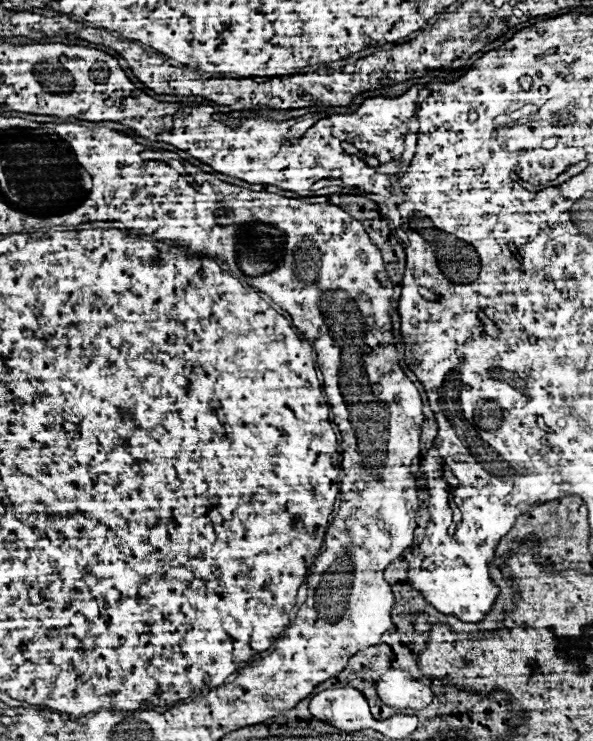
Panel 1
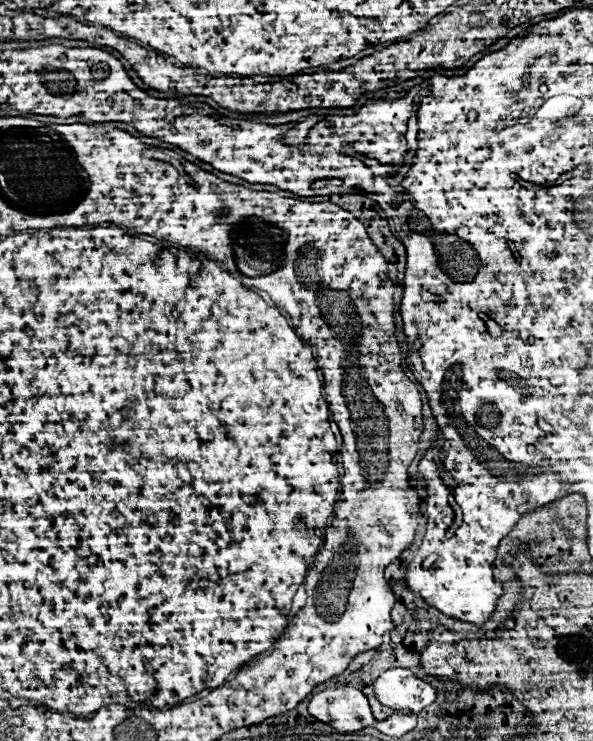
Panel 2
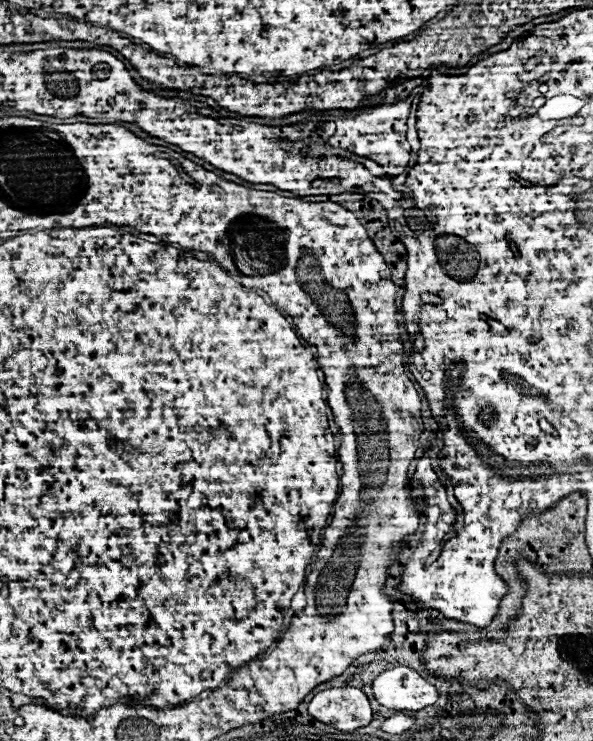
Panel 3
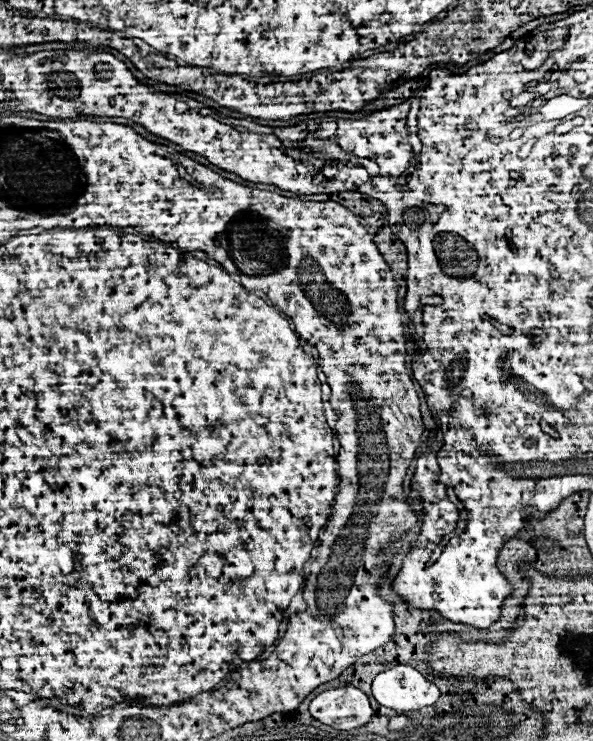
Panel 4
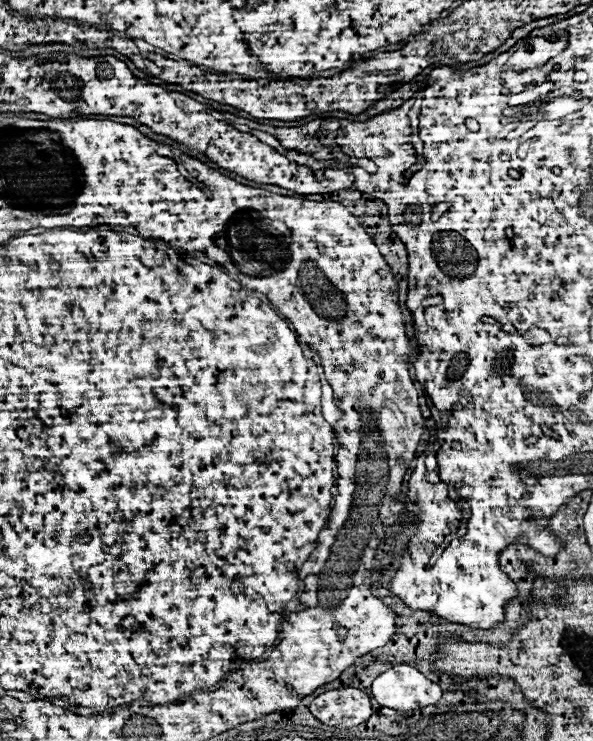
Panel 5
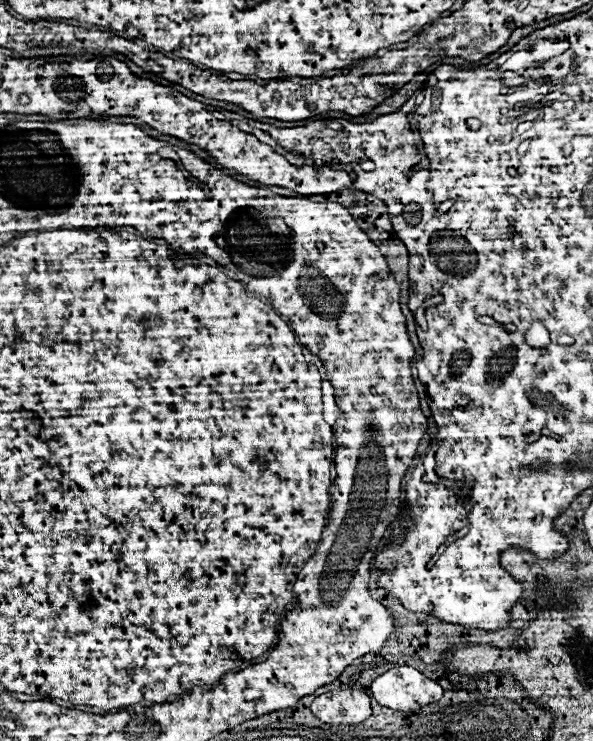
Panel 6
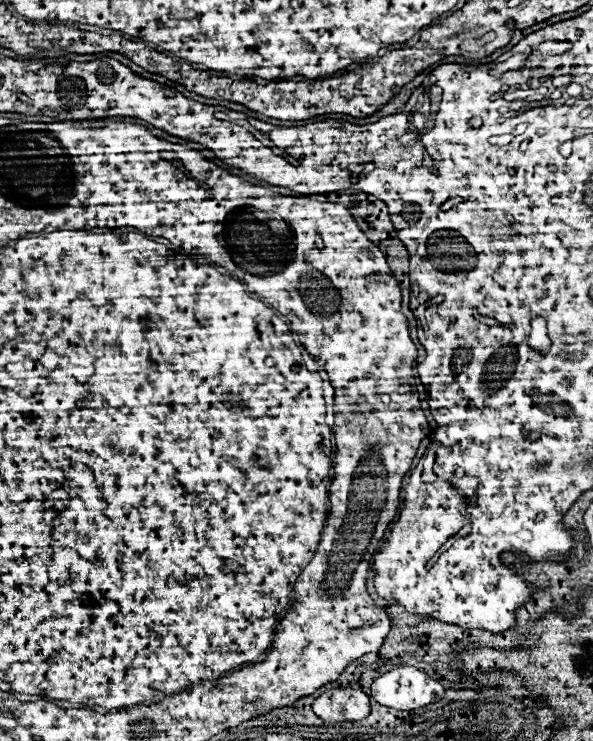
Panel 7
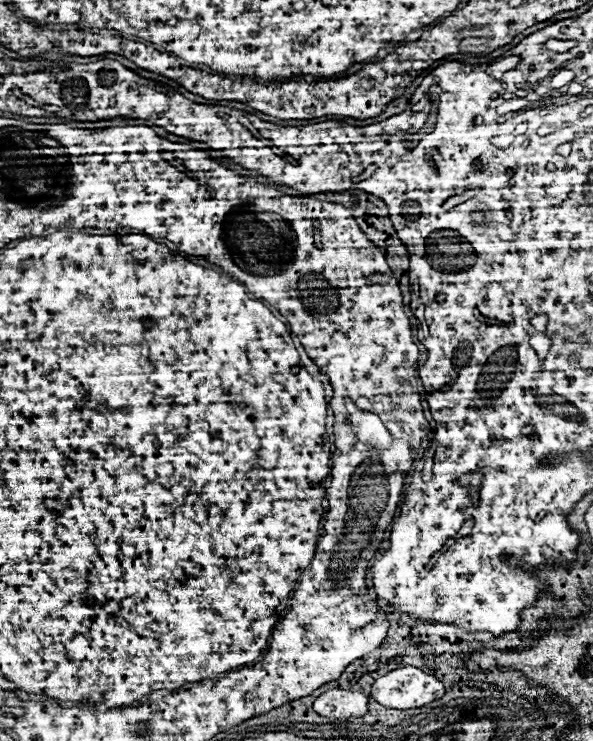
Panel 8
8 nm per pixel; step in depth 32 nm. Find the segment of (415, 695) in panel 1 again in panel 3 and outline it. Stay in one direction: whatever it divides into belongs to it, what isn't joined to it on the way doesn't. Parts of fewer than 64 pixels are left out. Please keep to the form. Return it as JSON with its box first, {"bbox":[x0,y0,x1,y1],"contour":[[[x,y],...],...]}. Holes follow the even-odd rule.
{"bbox":[372,666,438,712],"contour":[[[396,666],[378,674],[372,682],[372,692],[382,706],[396,712],[418,712],[438,700],[436,686],[426,682],[416,670],[408,666]]]}

